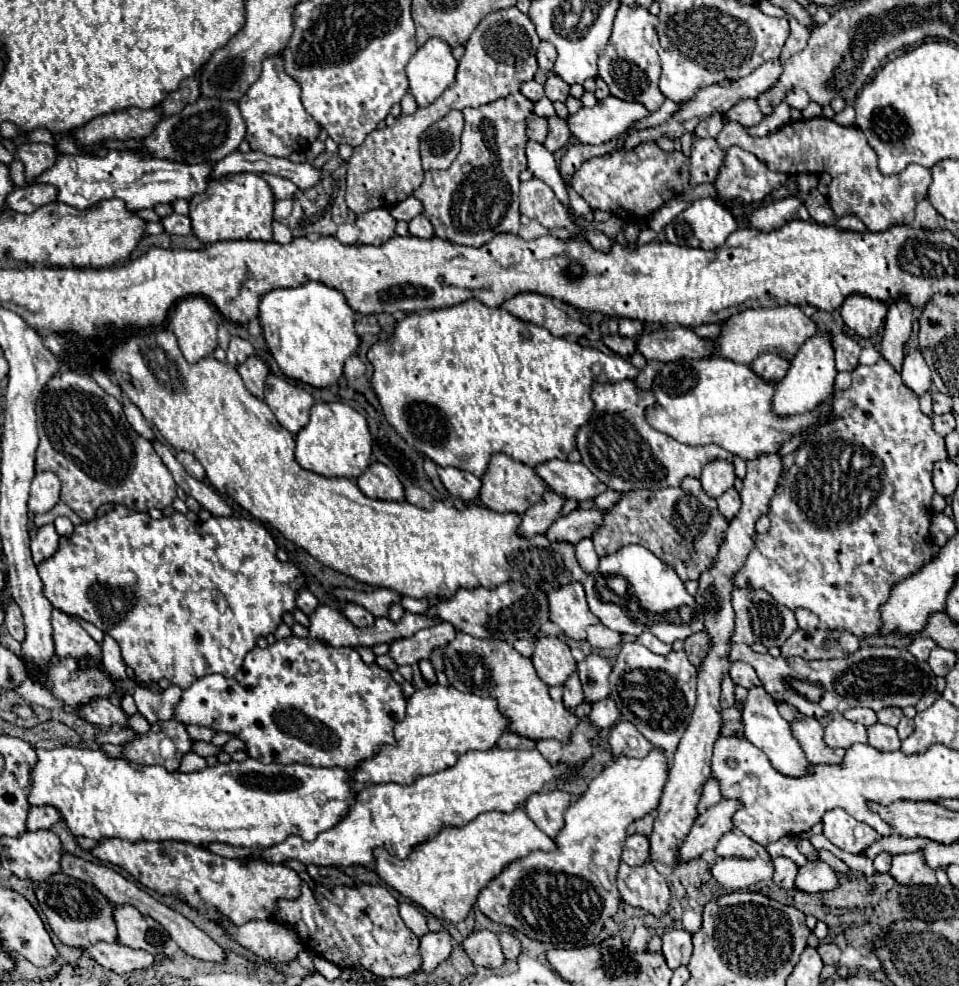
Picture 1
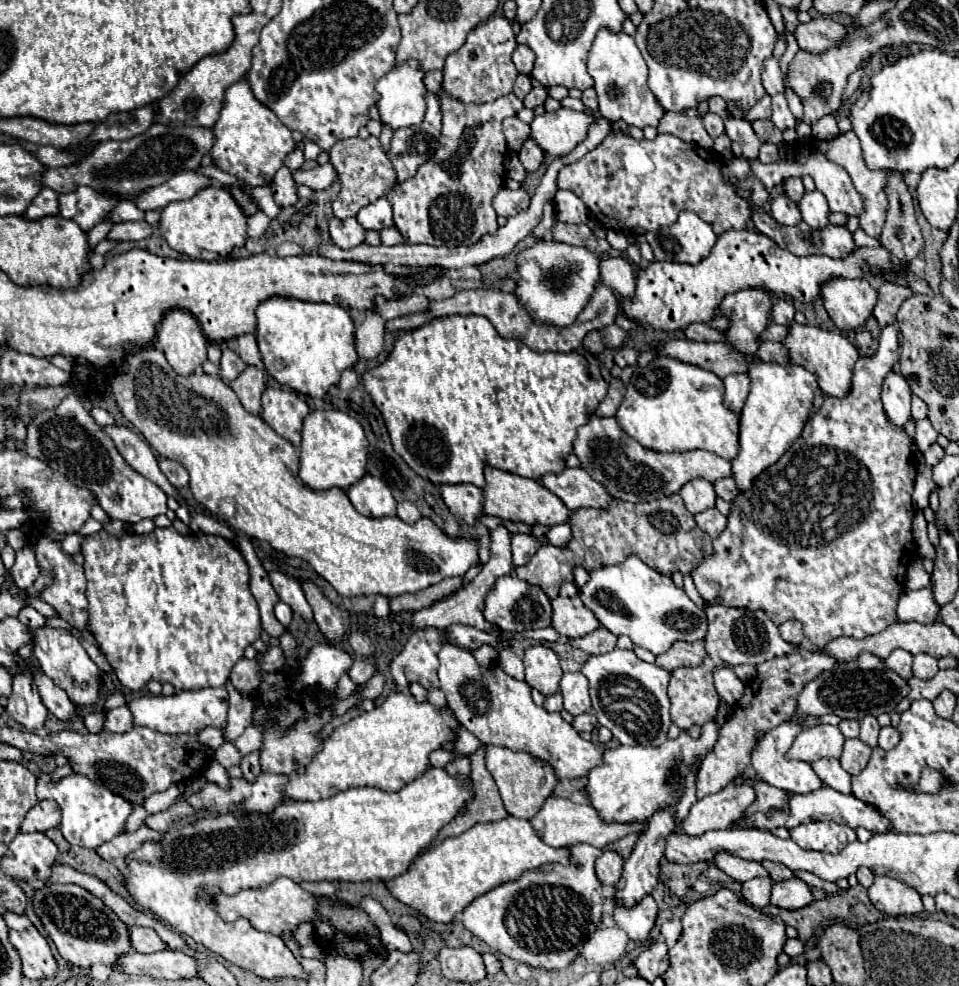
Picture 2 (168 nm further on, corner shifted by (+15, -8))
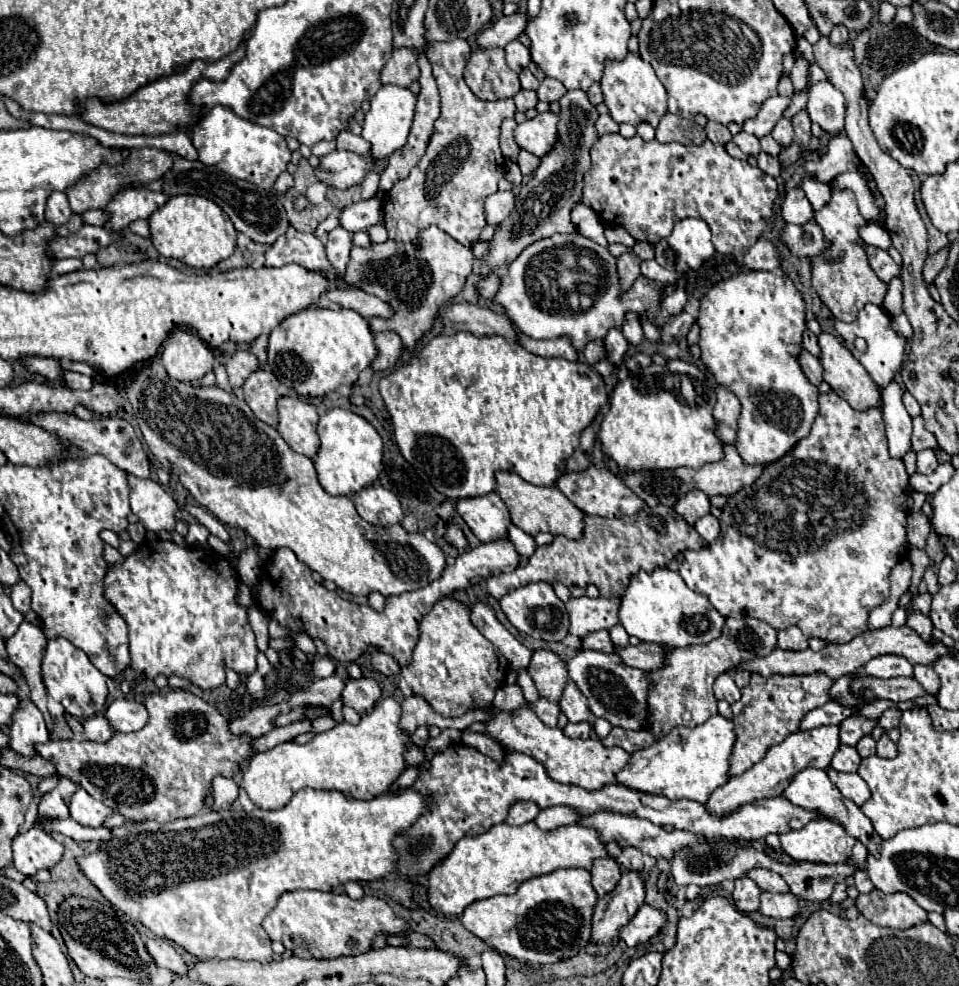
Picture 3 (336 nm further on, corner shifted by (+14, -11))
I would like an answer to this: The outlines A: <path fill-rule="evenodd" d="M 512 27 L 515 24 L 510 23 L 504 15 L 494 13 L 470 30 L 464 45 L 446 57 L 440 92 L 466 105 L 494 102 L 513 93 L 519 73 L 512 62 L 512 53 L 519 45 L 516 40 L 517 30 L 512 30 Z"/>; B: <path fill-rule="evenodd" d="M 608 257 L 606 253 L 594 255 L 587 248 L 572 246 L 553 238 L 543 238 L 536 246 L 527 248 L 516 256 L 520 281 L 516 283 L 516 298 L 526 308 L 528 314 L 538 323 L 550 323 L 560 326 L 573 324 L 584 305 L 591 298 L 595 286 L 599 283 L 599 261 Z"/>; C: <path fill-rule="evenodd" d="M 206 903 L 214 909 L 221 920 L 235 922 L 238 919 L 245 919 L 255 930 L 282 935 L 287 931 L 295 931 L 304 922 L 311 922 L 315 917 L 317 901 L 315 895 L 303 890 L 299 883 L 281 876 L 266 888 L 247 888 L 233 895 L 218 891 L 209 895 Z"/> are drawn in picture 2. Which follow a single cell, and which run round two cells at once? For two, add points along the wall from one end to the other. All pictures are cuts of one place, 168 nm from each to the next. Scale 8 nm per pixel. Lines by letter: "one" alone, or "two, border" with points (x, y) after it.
A: one
B: one
C: one

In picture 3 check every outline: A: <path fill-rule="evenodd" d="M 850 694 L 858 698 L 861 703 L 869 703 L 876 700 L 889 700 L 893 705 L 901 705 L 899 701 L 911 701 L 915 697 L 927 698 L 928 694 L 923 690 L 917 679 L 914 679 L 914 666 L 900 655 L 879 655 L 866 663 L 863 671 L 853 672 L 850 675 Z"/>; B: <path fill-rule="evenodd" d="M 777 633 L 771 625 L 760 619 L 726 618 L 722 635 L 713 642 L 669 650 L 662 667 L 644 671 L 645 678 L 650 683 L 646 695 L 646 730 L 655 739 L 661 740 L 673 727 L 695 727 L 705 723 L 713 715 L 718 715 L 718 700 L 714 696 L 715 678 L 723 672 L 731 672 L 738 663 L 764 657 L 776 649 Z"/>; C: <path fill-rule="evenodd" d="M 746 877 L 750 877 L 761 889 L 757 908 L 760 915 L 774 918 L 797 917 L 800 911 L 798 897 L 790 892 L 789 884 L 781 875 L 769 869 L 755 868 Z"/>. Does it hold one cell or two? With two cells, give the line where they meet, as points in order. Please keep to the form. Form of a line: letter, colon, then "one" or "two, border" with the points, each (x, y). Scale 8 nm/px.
A: two, border (862, 671), (878, 678), (891, 678), (899, 675), (913, 677)
B: one
C: two, border (762, 892), (764, 890), (781, 893), (789, 892)

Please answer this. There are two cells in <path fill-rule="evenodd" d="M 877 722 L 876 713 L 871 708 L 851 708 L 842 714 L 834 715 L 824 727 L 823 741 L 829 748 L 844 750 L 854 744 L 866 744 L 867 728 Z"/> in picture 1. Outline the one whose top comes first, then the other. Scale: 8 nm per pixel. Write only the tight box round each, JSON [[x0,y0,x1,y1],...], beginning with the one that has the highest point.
[[841,707,878,729],[823,714,868,750]]

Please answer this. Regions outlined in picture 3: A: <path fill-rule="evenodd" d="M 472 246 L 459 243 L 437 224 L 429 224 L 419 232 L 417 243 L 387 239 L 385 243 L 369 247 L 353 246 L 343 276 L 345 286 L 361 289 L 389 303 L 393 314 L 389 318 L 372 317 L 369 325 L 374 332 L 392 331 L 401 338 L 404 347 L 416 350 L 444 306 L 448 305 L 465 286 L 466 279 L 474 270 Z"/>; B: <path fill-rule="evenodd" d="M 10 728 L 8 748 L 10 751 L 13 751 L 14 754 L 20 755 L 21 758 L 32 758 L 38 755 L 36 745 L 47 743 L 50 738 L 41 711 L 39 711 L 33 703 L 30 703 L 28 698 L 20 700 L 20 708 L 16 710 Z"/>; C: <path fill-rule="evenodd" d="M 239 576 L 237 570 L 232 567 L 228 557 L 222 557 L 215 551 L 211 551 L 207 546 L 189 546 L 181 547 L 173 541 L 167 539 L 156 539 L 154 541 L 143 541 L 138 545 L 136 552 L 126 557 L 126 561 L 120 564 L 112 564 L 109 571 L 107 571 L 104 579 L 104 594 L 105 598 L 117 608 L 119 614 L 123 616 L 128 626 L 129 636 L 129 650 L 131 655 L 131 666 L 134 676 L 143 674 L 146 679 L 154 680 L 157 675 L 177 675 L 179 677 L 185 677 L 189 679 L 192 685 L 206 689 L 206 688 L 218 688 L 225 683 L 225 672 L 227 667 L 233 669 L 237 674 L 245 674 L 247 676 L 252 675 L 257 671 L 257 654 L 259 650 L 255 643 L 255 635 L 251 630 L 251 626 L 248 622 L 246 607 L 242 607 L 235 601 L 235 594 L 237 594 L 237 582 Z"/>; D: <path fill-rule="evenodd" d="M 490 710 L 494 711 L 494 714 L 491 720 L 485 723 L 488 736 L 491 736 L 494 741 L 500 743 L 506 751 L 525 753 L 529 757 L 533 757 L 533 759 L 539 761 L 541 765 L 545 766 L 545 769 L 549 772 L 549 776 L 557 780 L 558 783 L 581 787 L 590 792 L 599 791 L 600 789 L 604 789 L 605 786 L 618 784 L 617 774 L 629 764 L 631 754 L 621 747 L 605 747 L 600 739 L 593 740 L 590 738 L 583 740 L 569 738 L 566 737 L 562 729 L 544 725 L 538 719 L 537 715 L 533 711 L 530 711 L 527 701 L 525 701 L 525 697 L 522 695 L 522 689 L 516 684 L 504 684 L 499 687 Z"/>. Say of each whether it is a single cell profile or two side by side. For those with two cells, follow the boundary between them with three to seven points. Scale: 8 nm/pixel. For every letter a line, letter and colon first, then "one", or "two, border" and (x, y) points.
A: one
B: one
C: one
D: two, border (526, 704), (510, 711), (498, 710), (492, 706)

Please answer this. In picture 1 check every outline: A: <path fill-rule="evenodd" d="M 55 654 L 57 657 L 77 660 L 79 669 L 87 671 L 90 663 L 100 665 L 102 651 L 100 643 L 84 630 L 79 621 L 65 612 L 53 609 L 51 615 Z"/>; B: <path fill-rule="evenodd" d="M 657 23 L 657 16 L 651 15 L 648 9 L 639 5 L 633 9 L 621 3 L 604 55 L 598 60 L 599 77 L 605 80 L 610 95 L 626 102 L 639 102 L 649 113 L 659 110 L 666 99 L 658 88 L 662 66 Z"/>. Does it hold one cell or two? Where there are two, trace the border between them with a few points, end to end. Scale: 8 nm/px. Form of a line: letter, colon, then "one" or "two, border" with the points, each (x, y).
A: one
B: one

